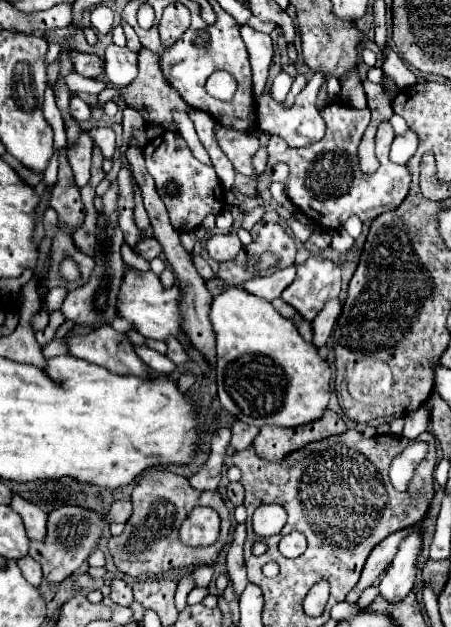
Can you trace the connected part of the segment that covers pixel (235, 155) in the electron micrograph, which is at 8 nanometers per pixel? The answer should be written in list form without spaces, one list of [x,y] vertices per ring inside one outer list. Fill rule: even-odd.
[[[217,125],[217,141],[219,141],[221,149],[227,153],[227,157],[233,161],[235,171],[239,171],[247,177],[253,177],[253,179],[269,179],[269,173],[265,173],[265,171],[257,175],[253,161],[251,161],[255,157],[257,149],[261,147],[259,139],[255,135],[247,135],[247,133]]]

